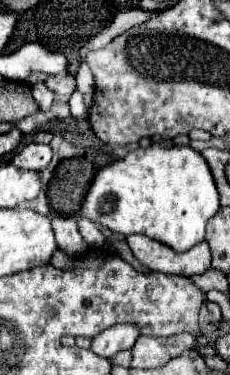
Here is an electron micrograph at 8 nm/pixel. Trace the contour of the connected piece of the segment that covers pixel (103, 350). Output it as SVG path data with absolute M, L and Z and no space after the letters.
M132 323L124 325L112 325L106 331L102 331L98 337L92 339L92 351L100 357L114 357L122 349L130 349L140 335L140 327Z

